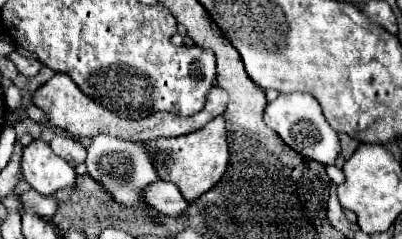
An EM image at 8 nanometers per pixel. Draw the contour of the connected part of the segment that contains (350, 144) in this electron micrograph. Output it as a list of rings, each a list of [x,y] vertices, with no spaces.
[[[338,133],[338,135],[340,135],[342,151],[340,151],[338,159],[336,159],[336,167],[340,167],[340,169],[342,169],[344,161],[348,161],[348,159],[352,157],[352,153],[354,153],[354,151],[356,151],[356,147],[360,145],[360,141],[358,141],[358,139],[352,139],[352,137],[350,137],[350,135],[346,135],[346,133]]]

